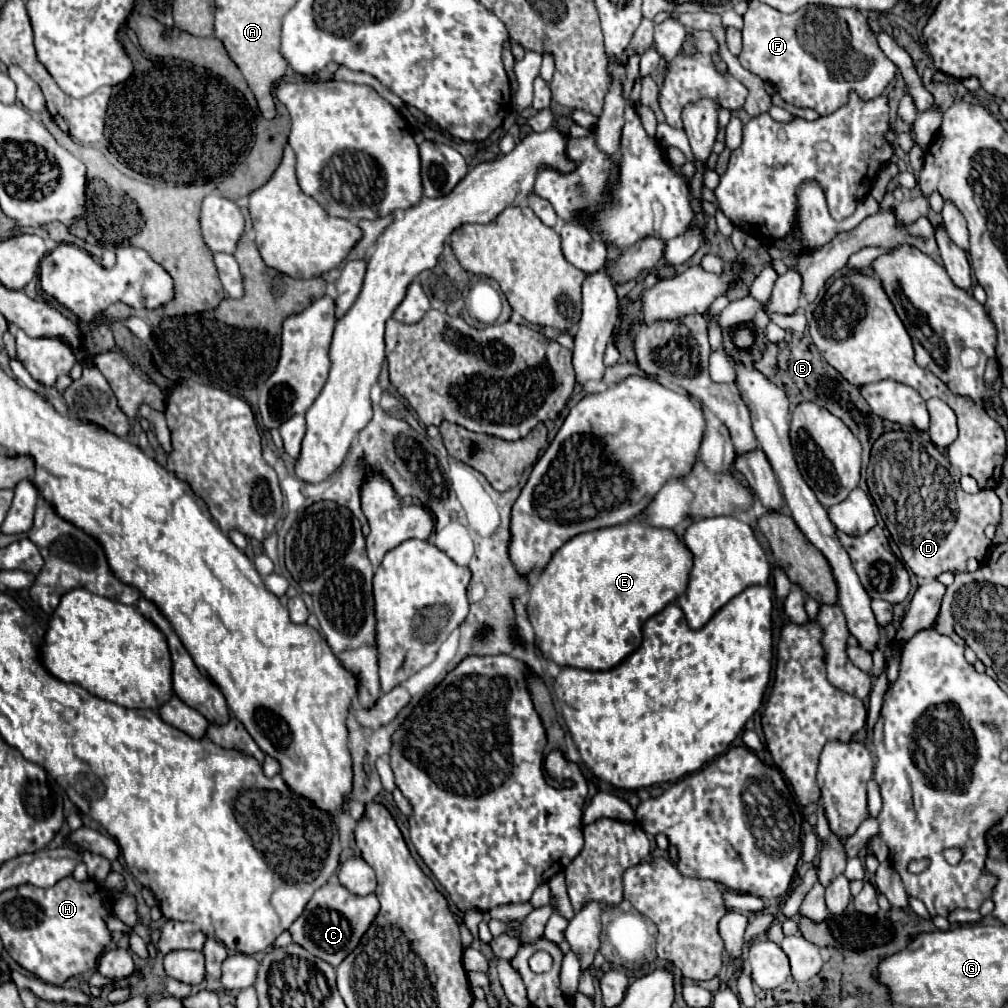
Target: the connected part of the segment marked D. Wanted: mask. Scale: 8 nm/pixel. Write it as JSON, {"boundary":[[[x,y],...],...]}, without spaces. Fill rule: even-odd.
{"boundary":[[[917,429],[911,431],[891,431],[881,435],[873,449],[871,461],[867,467],[867,485],[869,493],[893,537],[897,543],[907,569],[911,569],[921,579],[933,579],[945,571],[965,571],[967,559],[975,557],[983,561],[993,543],[985,537],[983,529],[993,523],[997,525],[1001,519],[1001,501],[993,489],[981,489],[975,495],[969,495],[959,485],[959,473],[949,465],[947,457],[927,441]]]}

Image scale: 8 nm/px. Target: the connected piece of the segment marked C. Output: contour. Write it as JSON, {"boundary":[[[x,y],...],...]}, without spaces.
{"boundary":[[[327,883],[307,903],[303,915],[299,915],[293,925],[289,927],[289,933],[293,937],[293,943],[301,945],[315,957],[327,961],[329,965],[337,967],[359,943],[365,929],[371,925],[373,917],[377,915],[377,897],[365,895],[365,897],[353,897],[345,887],[339,883]]]}

